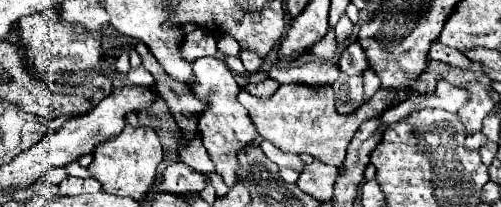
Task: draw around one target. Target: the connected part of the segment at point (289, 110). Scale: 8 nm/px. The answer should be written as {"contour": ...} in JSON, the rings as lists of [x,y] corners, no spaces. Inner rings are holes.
{"contour":[[[282,84],[266,100],[252,96],[248,90],[242,88],[238,94],[238,102],[242,106],[246,106],[248,116],[252,120],[252,124],[256,126],[256,132],[264,140],[272,142],[278,150],[290,152],[290,154],[306,152],[312,158],[316,158],[324,164],[332,164],[332,166],[340,166],[344,162],[346,148],[364,122],[378,118],[384,110],[398,104],[396,94],[380,88],[368,102],[364,102],[352,114],[340,114],[334,108],[334,100],[330,100],[326,96],[318,96],[316,90],[312,92],[312,86],[308,86],[308,84]]]}

